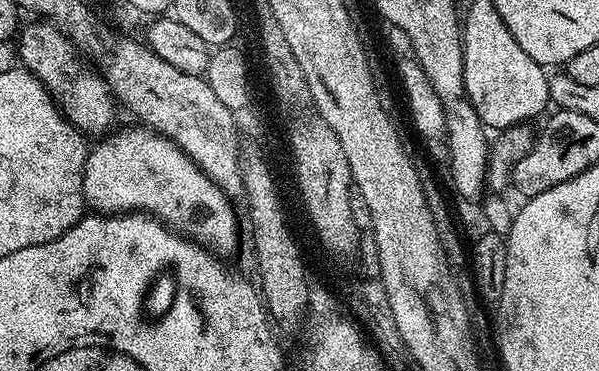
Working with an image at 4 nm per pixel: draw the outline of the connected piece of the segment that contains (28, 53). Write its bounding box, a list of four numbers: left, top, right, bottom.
[17,21,117,136]

